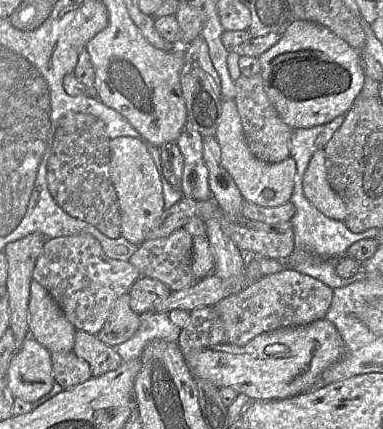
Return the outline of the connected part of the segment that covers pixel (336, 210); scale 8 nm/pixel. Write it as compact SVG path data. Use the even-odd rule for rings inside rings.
M324 147L314 153L303 176L306 198L325 216L343 221L347 216L344 200L332 189L327 178Z

